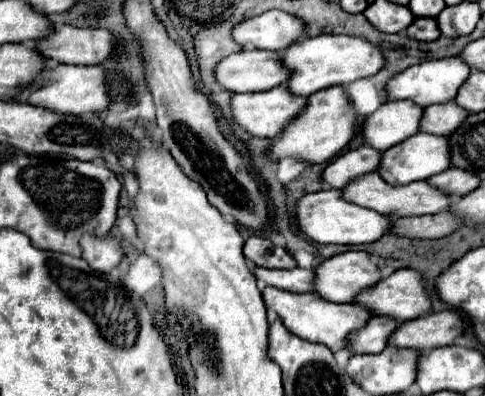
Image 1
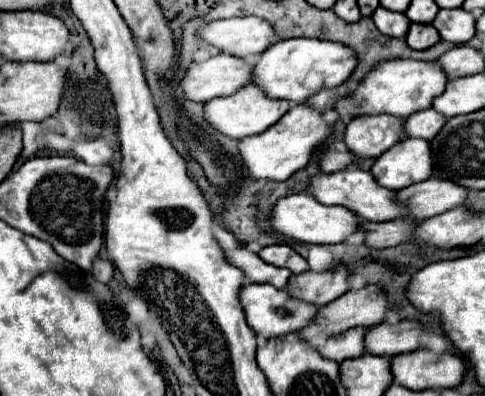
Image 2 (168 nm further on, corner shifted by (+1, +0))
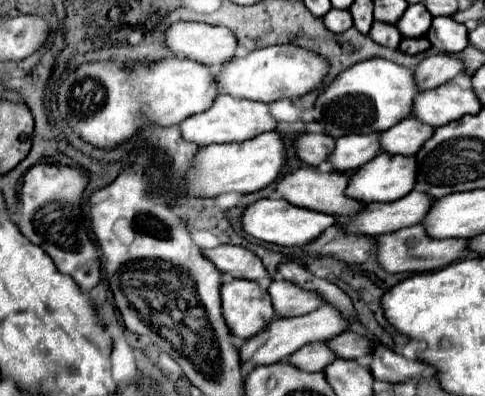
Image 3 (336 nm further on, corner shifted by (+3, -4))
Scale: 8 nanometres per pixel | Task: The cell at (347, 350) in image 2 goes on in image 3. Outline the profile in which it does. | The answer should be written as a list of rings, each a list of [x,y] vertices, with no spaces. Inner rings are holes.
[[[310,343],[308,347],[300,347],[300,351],[296,351],[296,355],[290,355],[286,361],[290,365],[294,365],[296,369],[314,373],[314,371],[322,371],[334,359],[336,359],[336,355],[332,351],[328,351],[328,347],[324,343]]]

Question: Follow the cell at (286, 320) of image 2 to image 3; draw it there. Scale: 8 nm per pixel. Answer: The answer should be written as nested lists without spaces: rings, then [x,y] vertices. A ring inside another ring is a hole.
[[[232,279],[222,283],[222,315],[230,333],[240,339],[260,333],[276,319],[270,303],[268,291],[256,281]]]

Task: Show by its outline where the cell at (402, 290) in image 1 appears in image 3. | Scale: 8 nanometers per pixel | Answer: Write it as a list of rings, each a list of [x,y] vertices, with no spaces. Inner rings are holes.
[[[322,305],[316,311],[312,311],[308,315],[302,315],[302,317],[276,319],[276,321],[268,323],[268,329],[264,329],[258,335],[254,335],[252,339],[244,341],[244,345],[238,349],[240,365],[242,367],[246,367],[246,365],[258,367],[258,365],[272,365],[272,363],[284,361],[288,355],[292,355],[294,351],[298,351],[306,343],[328,341],[330,337],[334,337],[334,335],[338,335],[346,329],[350,329],[350,321],[346,321],[332,305]]]

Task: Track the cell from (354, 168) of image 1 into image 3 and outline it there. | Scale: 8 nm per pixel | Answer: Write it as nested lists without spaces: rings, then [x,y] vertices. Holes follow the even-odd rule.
[[[298,133],[294,139],[294,147],[300,161],[318,167],[326,161],[328,153],[334,149],[334,139],[322,133]]]

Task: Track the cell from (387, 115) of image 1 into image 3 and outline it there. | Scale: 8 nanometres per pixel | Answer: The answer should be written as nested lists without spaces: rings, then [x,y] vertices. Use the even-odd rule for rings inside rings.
[[[378,133],[346,135],[336,141],[334,151],[328,155],[328,163],[338,173],[350,173],[380,153]]]

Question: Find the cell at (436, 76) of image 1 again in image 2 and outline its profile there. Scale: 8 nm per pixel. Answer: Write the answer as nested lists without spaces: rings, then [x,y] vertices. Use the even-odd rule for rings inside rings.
[[[414,59],[382,61],[380,67],[376,67],[364,77],[364,81],[358,85],[358,89],[352,95],[338,99],[334,109],[338,113],[346,111],[352,117],[372,115],[372,113],[390,113],[398,117],[408,117],[416,111],[428,109],[434,97],[442,95],[442,91],[446,89],[446,83],[448,83],[446,73],[440,69],[438,61],[432,61],[432,63],[422,63]]]

